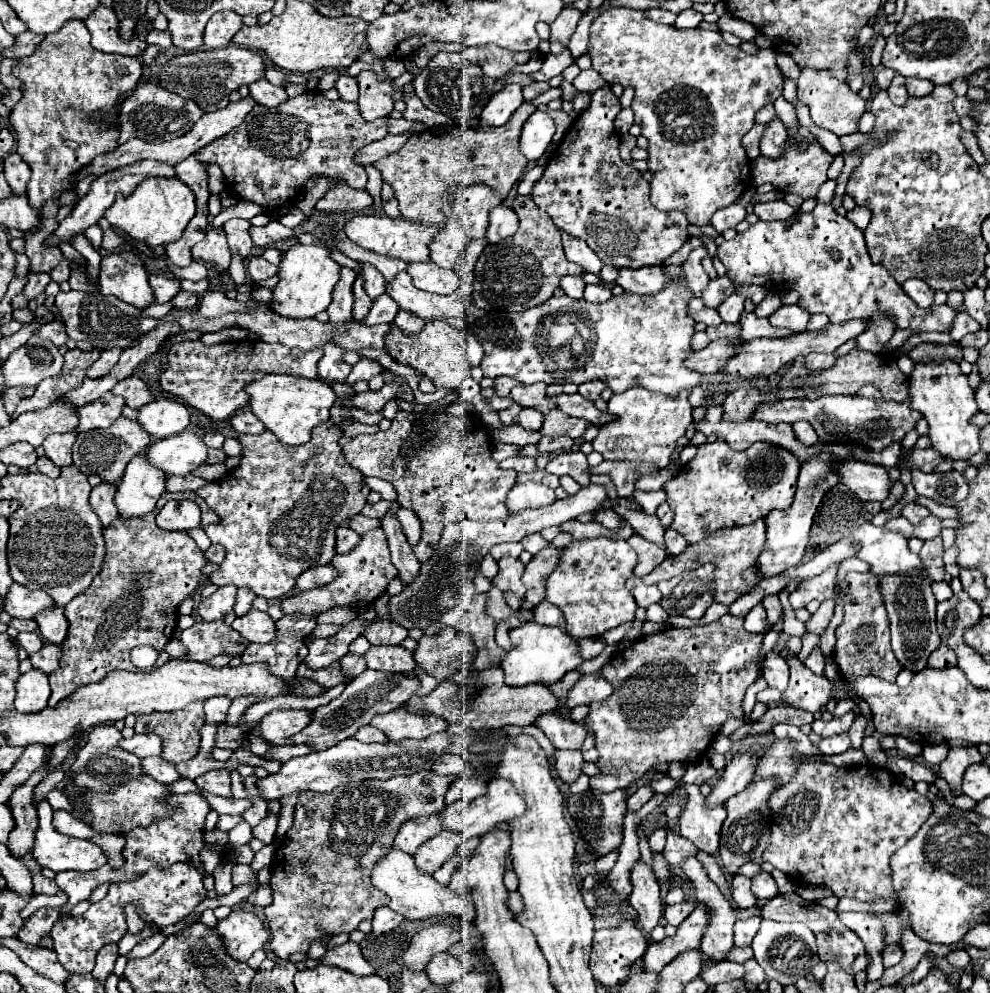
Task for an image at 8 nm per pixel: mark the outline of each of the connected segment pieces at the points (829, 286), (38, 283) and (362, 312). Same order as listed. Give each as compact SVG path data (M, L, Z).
M817 201L811 213L797 211L787 221L757 221L747 231L737 233L735 239L723 241L717 247L717 257L727 269L727 277L733 283L755 283L763 285L769 291L775 291L775 283L787 289L795 289L799 293L799 305L809 313L825 313L831 323L841 323L855 317L871 317L873 313L889 315L897 327L913 329L913 331L947 331L951 329L955 309L949 305L931 305L929 309L921 309L901 285L889 275L889 271L881 265L875 265L867 253L863 231L857 229L847 217L835 213L829 203Z
M29 273L27 275L27 285L23 289L23 295L27 299L35 299L37 295L41 295L45 291L45 287L49 285L49 281L51 281L49 273Z
M357 275L357 279L355 279L355 283L353 283L353 295L355 295L355 305L353 305L353 319L355 321L361 321L367 313L369 313L369 309L371 309L371 299L369 299L369 295L365 293L365 289L363 289L363 279Z

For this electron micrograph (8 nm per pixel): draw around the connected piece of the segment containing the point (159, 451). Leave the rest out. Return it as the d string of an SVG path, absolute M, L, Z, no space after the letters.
M177 433L153 443L147 451L149 461L167 475L189 475L207 463L209 447L195 433Z

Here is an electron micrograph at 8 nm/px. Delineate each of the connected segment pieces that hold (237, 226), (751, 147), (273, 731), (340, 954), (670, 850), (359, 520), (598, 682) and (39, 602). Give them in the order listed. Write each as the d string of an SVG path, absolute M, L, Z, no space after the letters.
M231 219L223 225L223 231L227 233L227 241L229 241L229 249L233 255L241 255L243 259L249 257L251 253L251 237L249 237L249 221L243 219Z
M755 123L753 129L743 137L743 145L745 145L745 151L747 151L749 159L757 159L757 155L761 155L759 153L759 141L761 141L763 133L765 133L765 125Z
M275 709L261 719L259 731L273 745L291 745L289 737L299 733L305 725L309 725L309 711Z
M347 941L347 943L327 951L325 957L321 959L321 963L341 967L341 969L351 971L355 975L371 975L371 973L375 973L375 969L363 959L361 947L357 943L353 943L353 941Z
M665 825L665 827L667 827L667 845L663 849L663 857L669 861L669 865L677 867L683 859L695 855L697 847L691 841L685 841L685 837L681 837L669 825Z
M355 515L349 519L349 527L353 527L353 531L357 531L359 535L369 533L371 529L375 529L379 525L377 519L365 519L363 515Z
M599 673L593 675L585 675L577 681L577 685L569 691L569 699L565 709L559 707L561 715L569 715L569 709L577 707L577 705L589 705L595 701L601 702L605 697L609 697L613 693L613 687L603 679Z
M13 583L9 587L3 609L17 619L35 619L39 611L53 607L55 601L45 591L29 591L27 587Z

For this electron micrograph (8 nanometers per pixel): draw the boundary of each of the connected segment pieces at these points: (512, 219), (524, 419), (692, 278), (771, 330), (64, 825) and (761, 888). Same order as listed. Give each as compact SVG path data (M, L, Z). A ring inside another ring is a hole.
M499 205L499 207L493 207L491 209L491 215L489 215L489 225L487 225L487 239L489 243L497 243L509 235L513 235L519 227L519 221L517 221L517 215L513 209L505 207L505 205Z
M523 409L519 415L517 415L517 421L521 427L525 429L541 429L543 421L545 421L545 415L541 415L537 409Z
M695 247L691 253L689 253L689 259L681 265L683 271L685 271L685 277L687 277L687 283L689 283L689 289L693 291L695 297L701 297L701 291L707 287L709 283L709 277L707 273L703 271L703 265L701 265L701 259L707 255L707 249L705 247Z
M743 311L739 323L741 323L741 337L745 341L757 339L757 337L787 337L787 335L791 335L791 331L783 331L783 329L769 325L767 317L761 319L753 311Z
M57 809L57 811L53 813L53 825L55 825L61 833L75 835L75 837L93 837L93 835L99 834L89 823L83 823L83 821L75 819L69 811L63 811L63 809Z
M761 871L757 877L753 877L753 887L751 887L751 891L753 891L755 897L761 899L761 901L767 901L767 899L771 899L771 897L775 897L775 895L779 893L779 891L777 891L777 883L773 881L771 873L765 873L765 871Z

